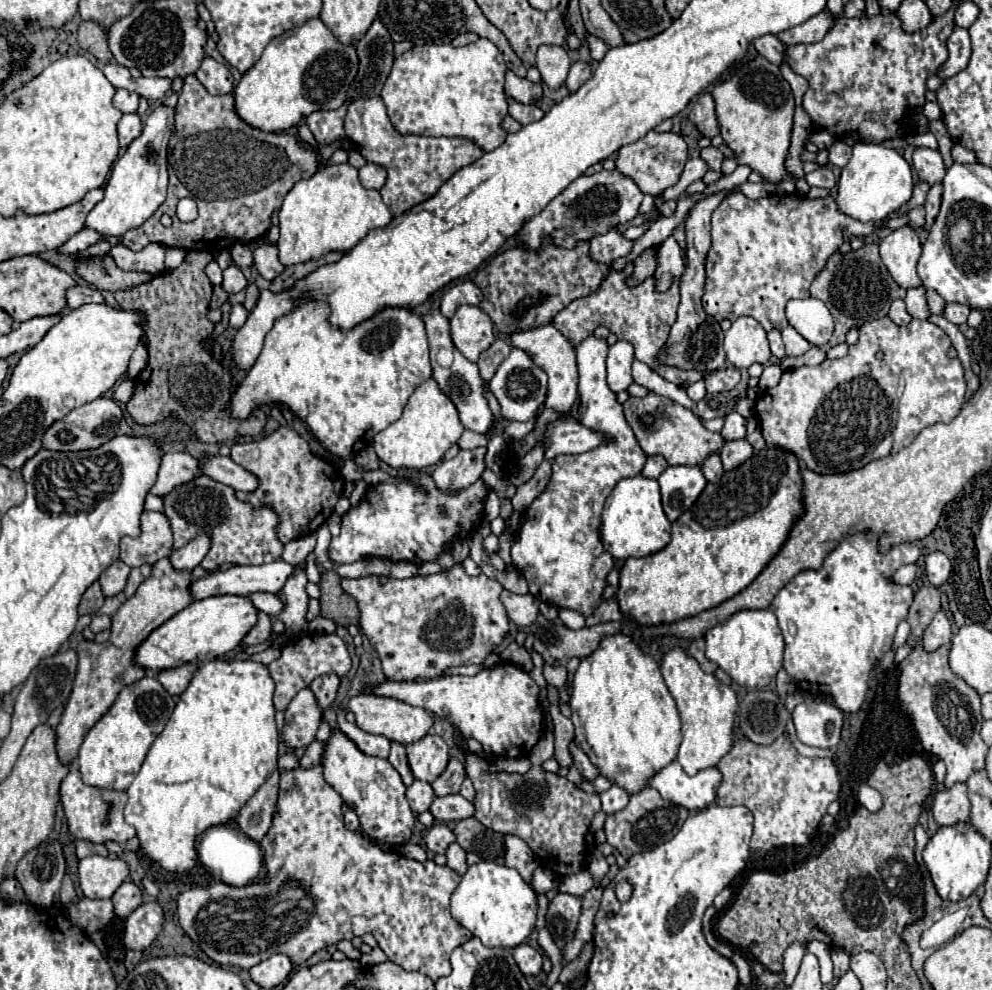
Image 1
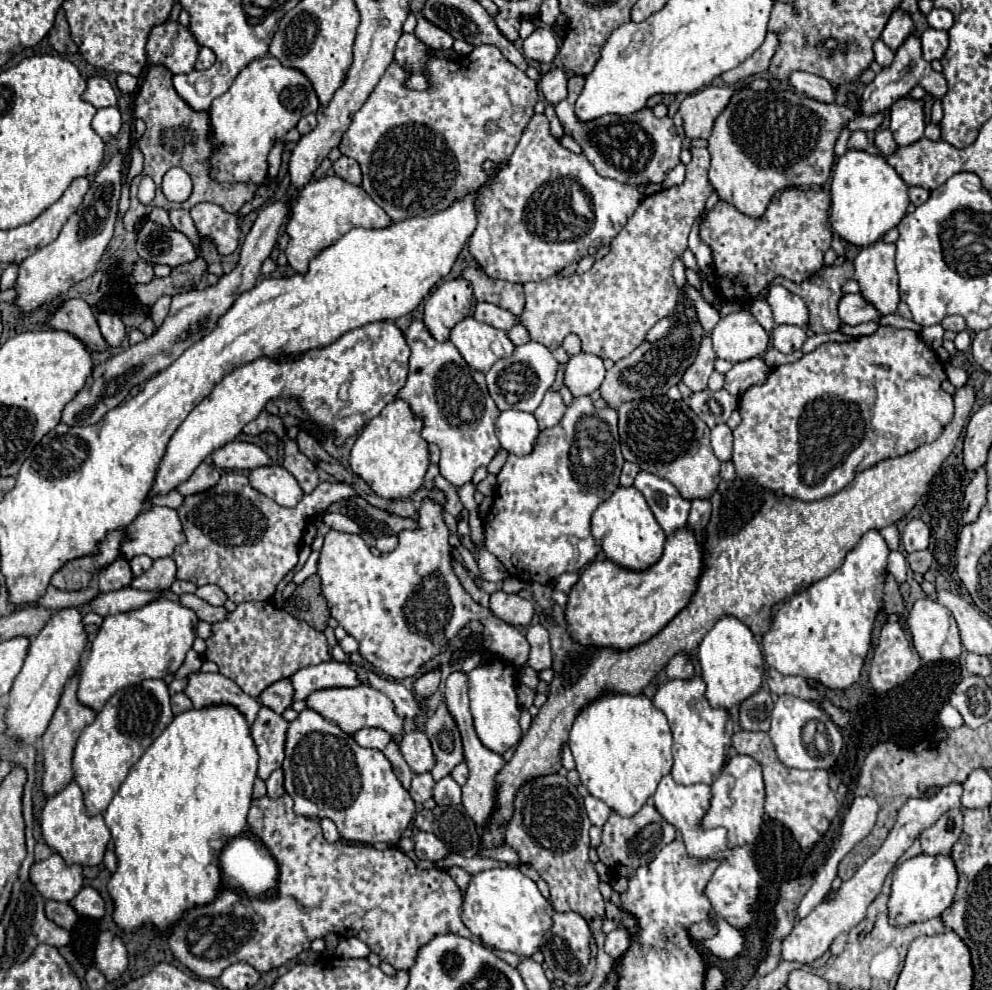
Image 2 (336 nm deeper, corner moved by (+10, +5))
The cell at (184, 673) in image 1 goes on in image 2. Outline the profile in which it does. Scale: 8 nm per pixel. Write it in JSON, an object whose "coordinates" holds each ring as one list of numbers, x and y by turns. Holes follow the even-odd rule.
{"coordinates":[[191,672,187,676,185,696,193,702,193,708,213,706,213,704,233,704,237,706,249,724,255,722,257,712,261,704,247,696,233,680,225,678,223,674,211,674,211,672]]}

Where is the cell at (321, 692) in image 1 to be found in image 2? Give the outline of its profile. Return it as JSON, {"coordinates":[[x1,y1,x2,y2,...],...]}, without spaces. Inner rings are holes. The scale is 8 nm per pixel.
{"coordinates":[[279,680,261,692,259,702,277,714,283,714,293,704,293,684,287,680]]}

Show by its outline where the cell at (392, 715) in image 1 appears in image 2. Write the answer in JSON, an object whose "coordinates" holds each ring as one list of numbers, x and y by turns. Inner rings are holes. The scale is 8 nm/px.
{"coordinates":[[355,686,355,688,325,688,317,690,307,698,307,706,319,712,325,720,339,724,339,728,347,734,355,734,361,728,383,728,393,738,403,732,403,718,395,712,393,702,379,690,371,686]]}

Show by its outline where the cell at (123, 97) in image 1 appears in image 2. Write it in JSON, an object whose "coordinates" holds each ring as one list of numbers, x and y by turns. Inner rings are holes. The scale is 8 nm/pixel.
{"coordinates":[[93,76,87,80,87,90,83,94,87,102,91,102,95,108,105,108,105,106,117,106,117,96,107,78]]}

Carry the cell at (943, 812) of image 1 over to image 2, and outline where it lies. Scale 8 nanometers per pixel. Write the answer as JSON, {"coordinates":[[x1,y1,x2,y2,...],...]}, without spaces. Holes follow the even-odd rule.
{"coordinates":[[949,810,949,812,945,812,933,826,925,828,919,834,923,852,931,854,931,856,949,854,951,846,961,836,961,824,963,824,961,810]]}

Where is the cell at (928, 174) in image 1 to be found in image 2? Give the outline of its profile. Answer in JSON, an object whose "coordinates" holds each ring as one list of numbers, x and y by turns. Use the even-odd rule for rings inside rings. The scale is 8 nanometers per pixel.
{"coordinates":[[899,98,891,106,891,132,899,146,909,146,923,138,925,120,923,120,923,102]]}

